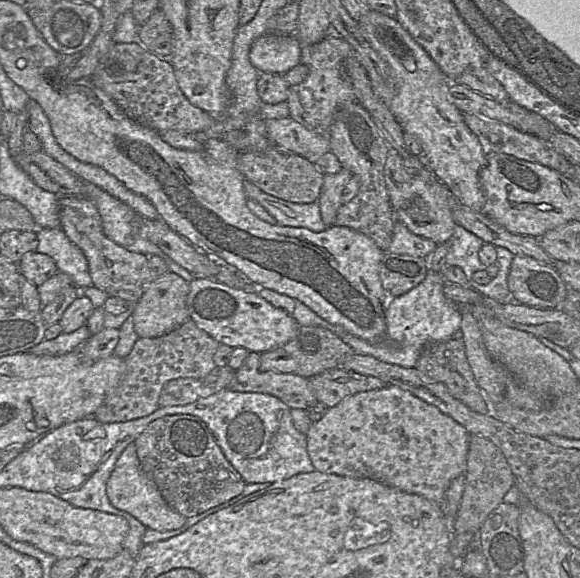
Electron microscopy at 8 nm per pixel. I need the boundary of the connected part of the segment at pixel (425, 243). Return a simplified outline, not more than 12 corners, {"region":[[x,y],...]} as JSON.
{"region":[[394,221],[387,252],[426,258],[436,248]]}

